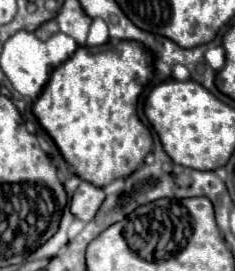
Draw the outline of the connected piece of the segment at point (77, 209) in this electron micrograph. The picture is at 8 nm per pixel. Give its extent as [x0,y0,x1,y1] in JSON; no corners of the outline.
[71,182,105,222]

